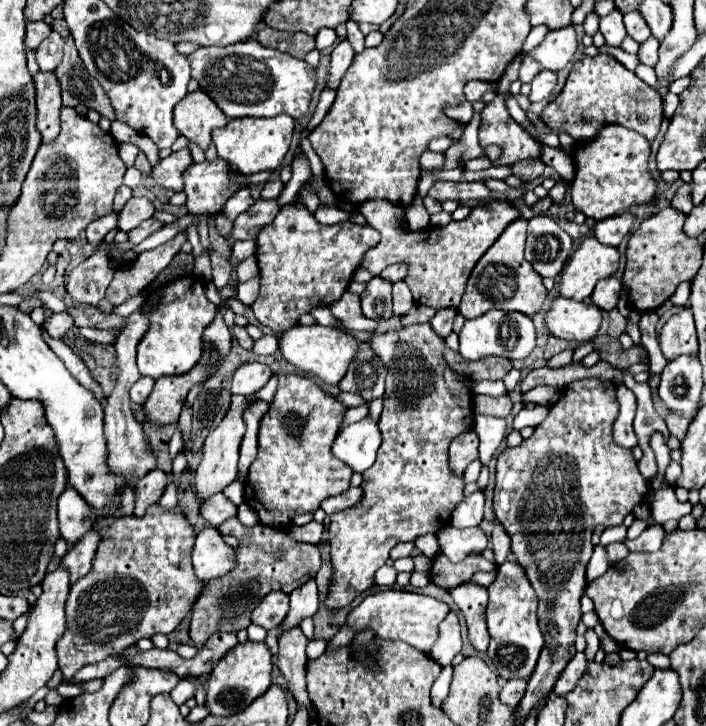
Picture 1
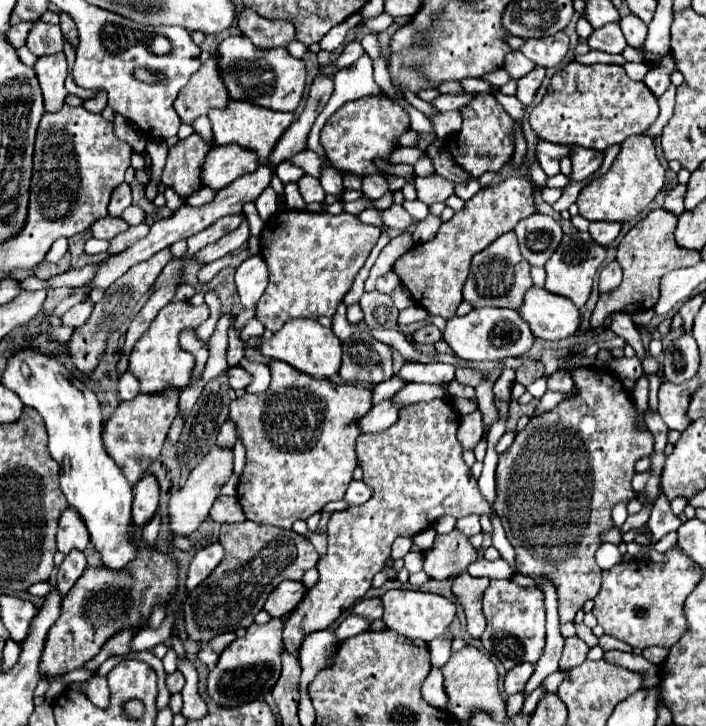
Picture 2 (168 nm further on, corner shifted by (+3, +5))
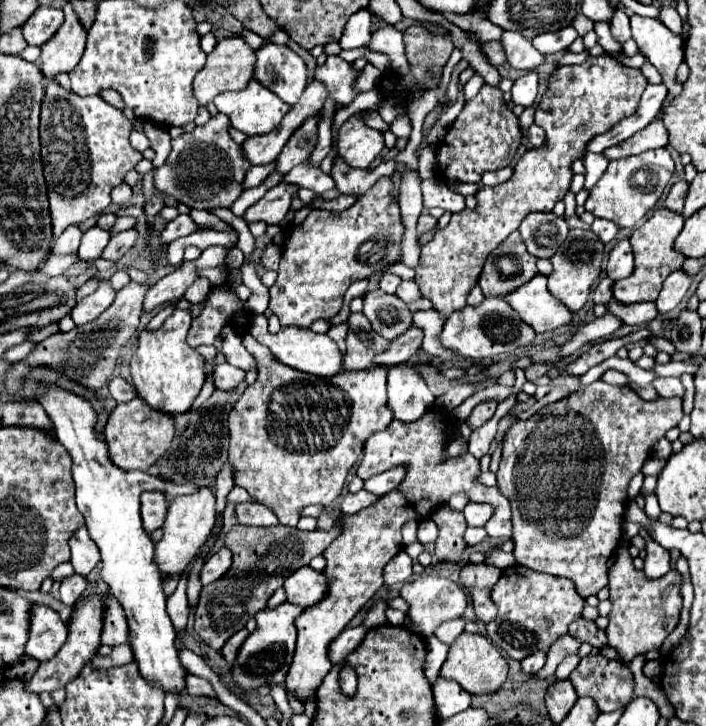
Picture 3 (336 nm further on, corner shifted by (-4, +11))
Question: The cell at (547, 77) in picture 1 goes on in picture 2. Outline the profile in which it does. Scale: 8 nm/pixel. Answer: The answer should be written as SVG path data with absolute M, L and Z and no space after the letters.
M535 67L531 73L527 73L525 77L517 79L517 93L515 97L523 103L523 105L531 105L541 81L545 77L545 69L543 67Z

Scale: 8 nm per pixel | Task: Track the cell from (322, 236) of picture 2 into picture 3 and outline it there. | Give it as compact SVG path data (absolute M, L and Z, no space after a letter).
M382 177L350 209L340 213L312 209L300 225L292 223L284 229L278 279L270 287L268 307L280 319L282 327L310 327L320 317L332 319L338 315L350 283L368 279L400 259L404 227L400 223L398 201L390 197L390 189L392 179Z

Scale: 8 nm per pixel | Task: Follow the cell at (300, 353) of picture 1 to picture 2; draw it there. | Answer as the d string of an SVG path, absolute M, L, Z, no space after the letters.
M295 319L295 323L287 323L287 327L273 333L271 339L259 339L257 351L265 357L285 361L287 365L315 379L331 379L339 373L341 367L341 343L337 335L311 319Z

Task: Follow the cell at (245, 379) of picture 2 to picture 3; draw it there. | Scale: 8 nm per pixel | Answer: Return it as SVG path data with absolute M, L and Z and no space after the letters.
M222 363L222 365L216 365L214 375L216 375L214 385L218 389L234 389L236 385L240 385L244 381L246 371L240 367L234 367L230 363Z

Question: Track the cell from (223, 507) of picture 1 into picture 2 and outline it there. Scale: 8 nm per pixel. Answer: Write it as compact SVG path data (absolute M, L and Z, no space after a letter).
M217 497L211 507L211 519L217 523L241 523L245 515L235 497Z

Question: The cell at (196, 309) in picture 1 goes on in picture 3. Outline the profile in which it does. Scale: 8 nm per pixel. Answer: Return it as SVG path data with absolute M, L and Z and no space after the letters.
M176 309L162 323L160 329L156 331L144 329L138 339L138 349L130 359L132 383L138 395L158 411L166 411L174 415L186 413L206 381L206 375L204 375L206 359L186 343L190 321L192 321L192 315L188 311Z

